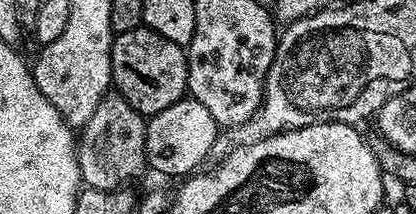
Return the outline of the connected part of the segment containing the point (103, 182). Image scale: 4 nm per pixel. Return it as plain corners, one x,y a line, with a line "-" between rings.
106,94
101,101
95,106
95,114
91,114
91,118
87,121
84,128
80,129
79,139
77,140
77,161
79,162
79,170
81,171
81,182
85,188
94,188
95,190
115,190
132,185
132,180
140,174
141,171
146,171
147,161
145,159
145,126
147,120
140,112
126,102
120,94

